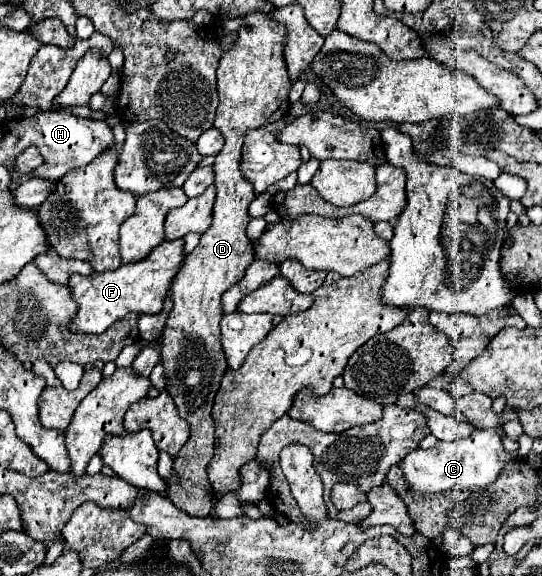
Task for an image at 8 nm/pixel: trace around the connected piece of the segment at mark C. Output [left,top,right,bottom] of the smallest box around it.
[400,426,518,492]

